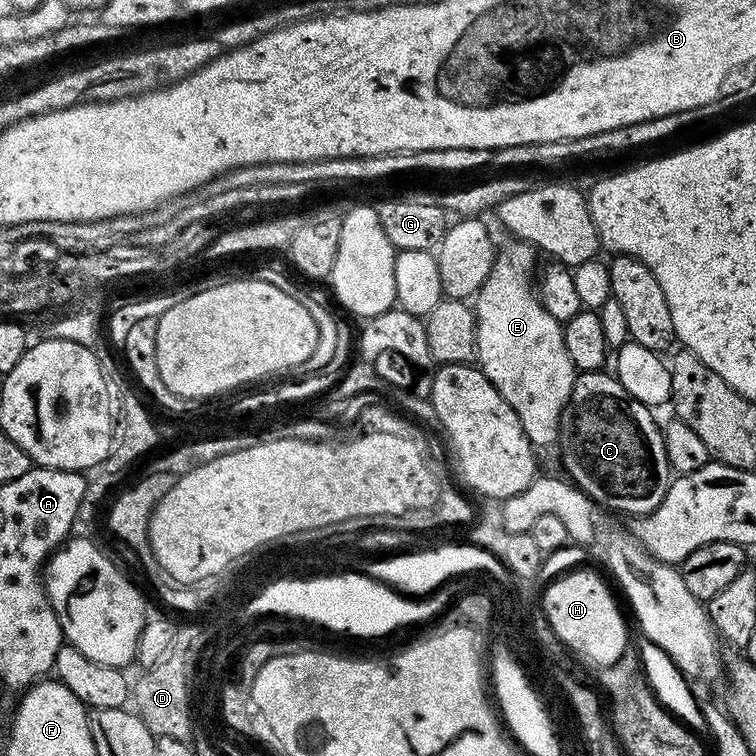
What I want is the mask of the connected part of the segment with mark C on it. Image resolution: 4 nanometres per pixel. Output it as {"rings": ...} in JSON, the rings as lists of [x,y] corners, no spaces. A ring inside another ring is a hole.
{"rings":[[[607,371],[580,372],[576,377],[570,398],[564,407],[562,431],[558,449],[564,455],[567,477],[581,488],[597,505],[605,504],[616,512],[629,512],[629,517],[639,518],[650,514],[660,505],[670,483],[670,469],[661,425],[656,424],[653,409],[634,398]]]}

